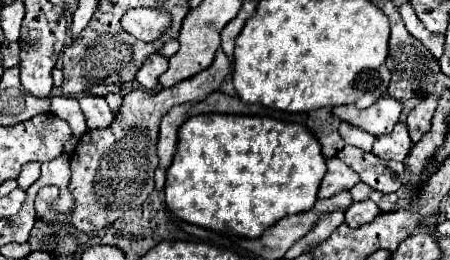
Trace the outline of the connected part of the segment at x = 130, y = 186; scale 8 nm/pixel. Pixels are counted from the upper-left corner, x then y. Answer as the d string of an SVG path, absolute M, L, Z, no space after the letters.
M219 49L215 55L213 65L207 71L201 71L199 75L185 79L169 89L161 89L159 93L147 93L143 89L131 91L123 97L123 107L121 113L115 115L113 123L105 129L105 131L87 131L81 139L79 145L75 147L73 155L71 155L71 181L69 181L69 191L73 191L75 197L75 213L73 215L55 215L49 211L49 205L57 199L59 189L57 187L43 187L37 193L35 199L35 211L37 219L45 221L45 223L71 223L75 229L79 229L81 233L95 233L101 231L105 225L115 223L125 211L141 205L149 193L155 187L153 181L153 173L157 169L157 127L163 119L163 115L173 107L173 105L181 105L181 103L197 103L201 99L205 99L205 95L209 95L209 91L217 91L221 81L225 79L225 75L229 73L229 59L227 55Z

